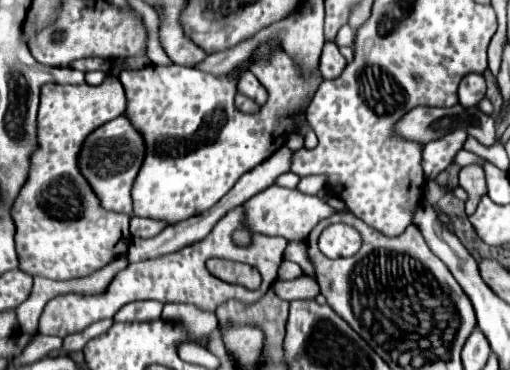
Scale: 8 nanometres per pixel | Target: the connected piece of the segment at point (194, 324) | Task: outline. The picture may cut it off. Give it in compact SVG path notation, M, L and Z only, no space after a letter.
M164 304L161 318L168 322L186 322L194 334L208 334L218 328L216 314L200 310L194 304Z

